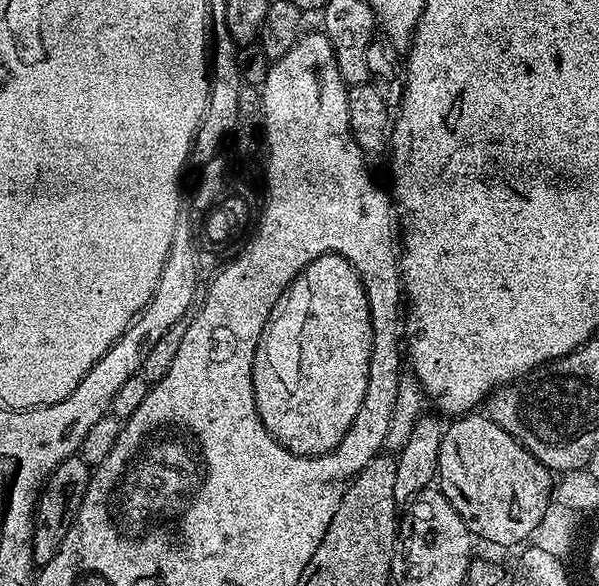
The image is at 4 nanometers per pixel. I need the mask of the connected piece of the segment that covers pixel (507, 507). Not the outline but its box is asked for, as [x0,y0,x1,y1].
[437,413,552,547]

